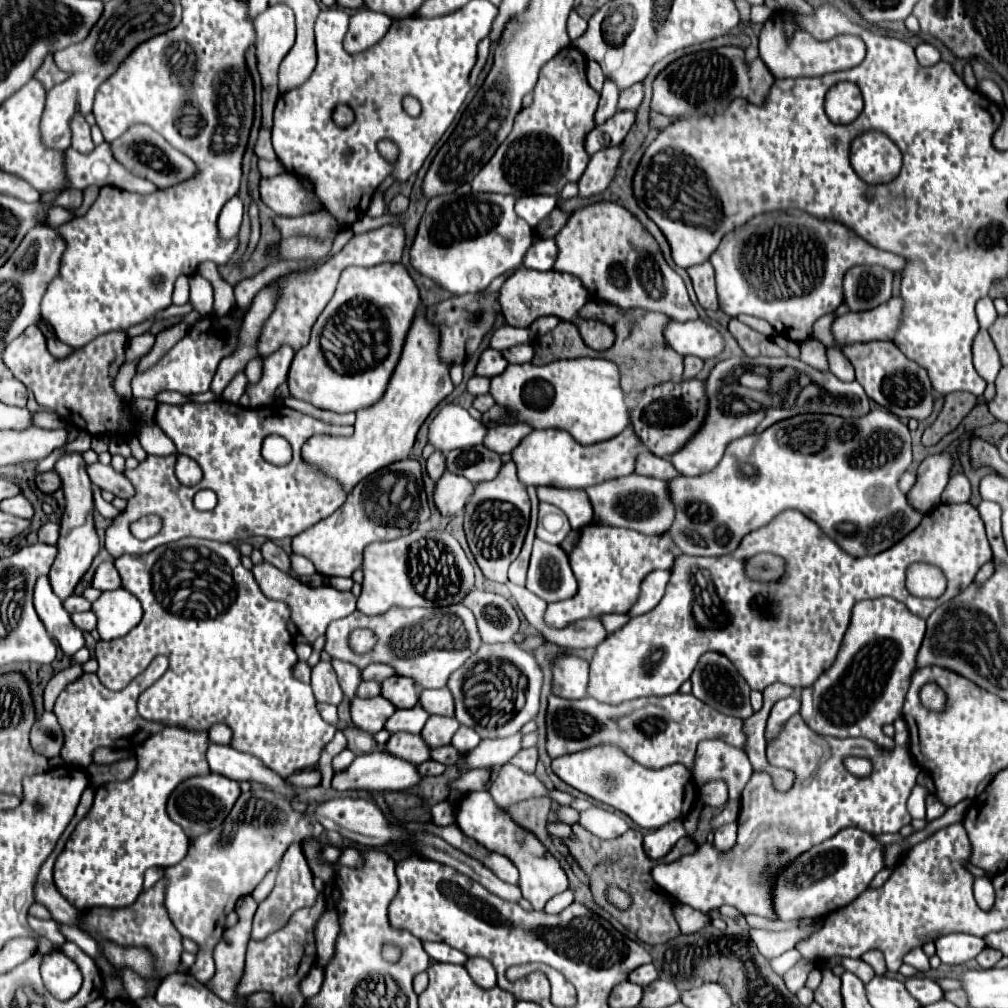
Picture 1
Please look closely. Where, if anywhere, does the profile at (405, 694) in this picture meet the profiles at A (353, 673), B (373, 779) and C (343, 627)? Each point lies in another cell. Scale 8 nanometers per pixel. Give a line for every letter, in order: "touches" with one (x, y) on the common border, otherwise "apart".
A: apart
B: apart
C: touches (410, 678)

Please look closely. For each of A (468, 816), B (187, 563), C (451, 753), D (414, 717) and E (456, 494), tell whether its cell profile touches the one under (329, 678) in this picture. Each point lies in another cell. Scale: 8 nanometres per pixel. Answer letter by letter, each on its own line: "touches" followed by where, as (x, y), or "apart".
A: apart
B: touches (313, 693)
C: apart
D: apart
E: apart

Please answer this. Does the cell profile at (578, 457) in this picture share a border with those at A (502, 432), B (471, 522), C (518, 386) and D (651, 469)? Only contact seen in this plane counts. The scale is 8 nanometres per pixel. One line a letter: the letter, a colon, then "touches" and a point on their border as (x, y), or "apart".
A: touches (521, 440)
B: touches (517, 473)
C: touches (577, 440)
D: touches (636, 458)

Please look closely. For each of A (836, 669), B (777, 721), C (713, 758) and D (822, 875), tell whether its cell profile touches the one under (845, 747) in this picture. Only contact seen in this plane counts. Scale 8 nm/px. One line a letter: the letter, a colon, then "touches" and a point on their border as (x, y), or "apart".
A: touches (843, 737)
B: touches (782, 727)
C: touches (745, 786)
D: touches (805, 852)

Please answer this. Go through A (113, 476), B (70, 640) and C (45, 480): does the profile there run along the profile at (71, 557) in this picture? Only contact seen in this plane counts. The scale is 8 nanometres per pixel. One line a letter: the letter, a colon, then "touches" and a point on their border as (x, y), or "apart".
A: touches (88, 475)
B: touches (53, 590)
C: touches (59, 476)

